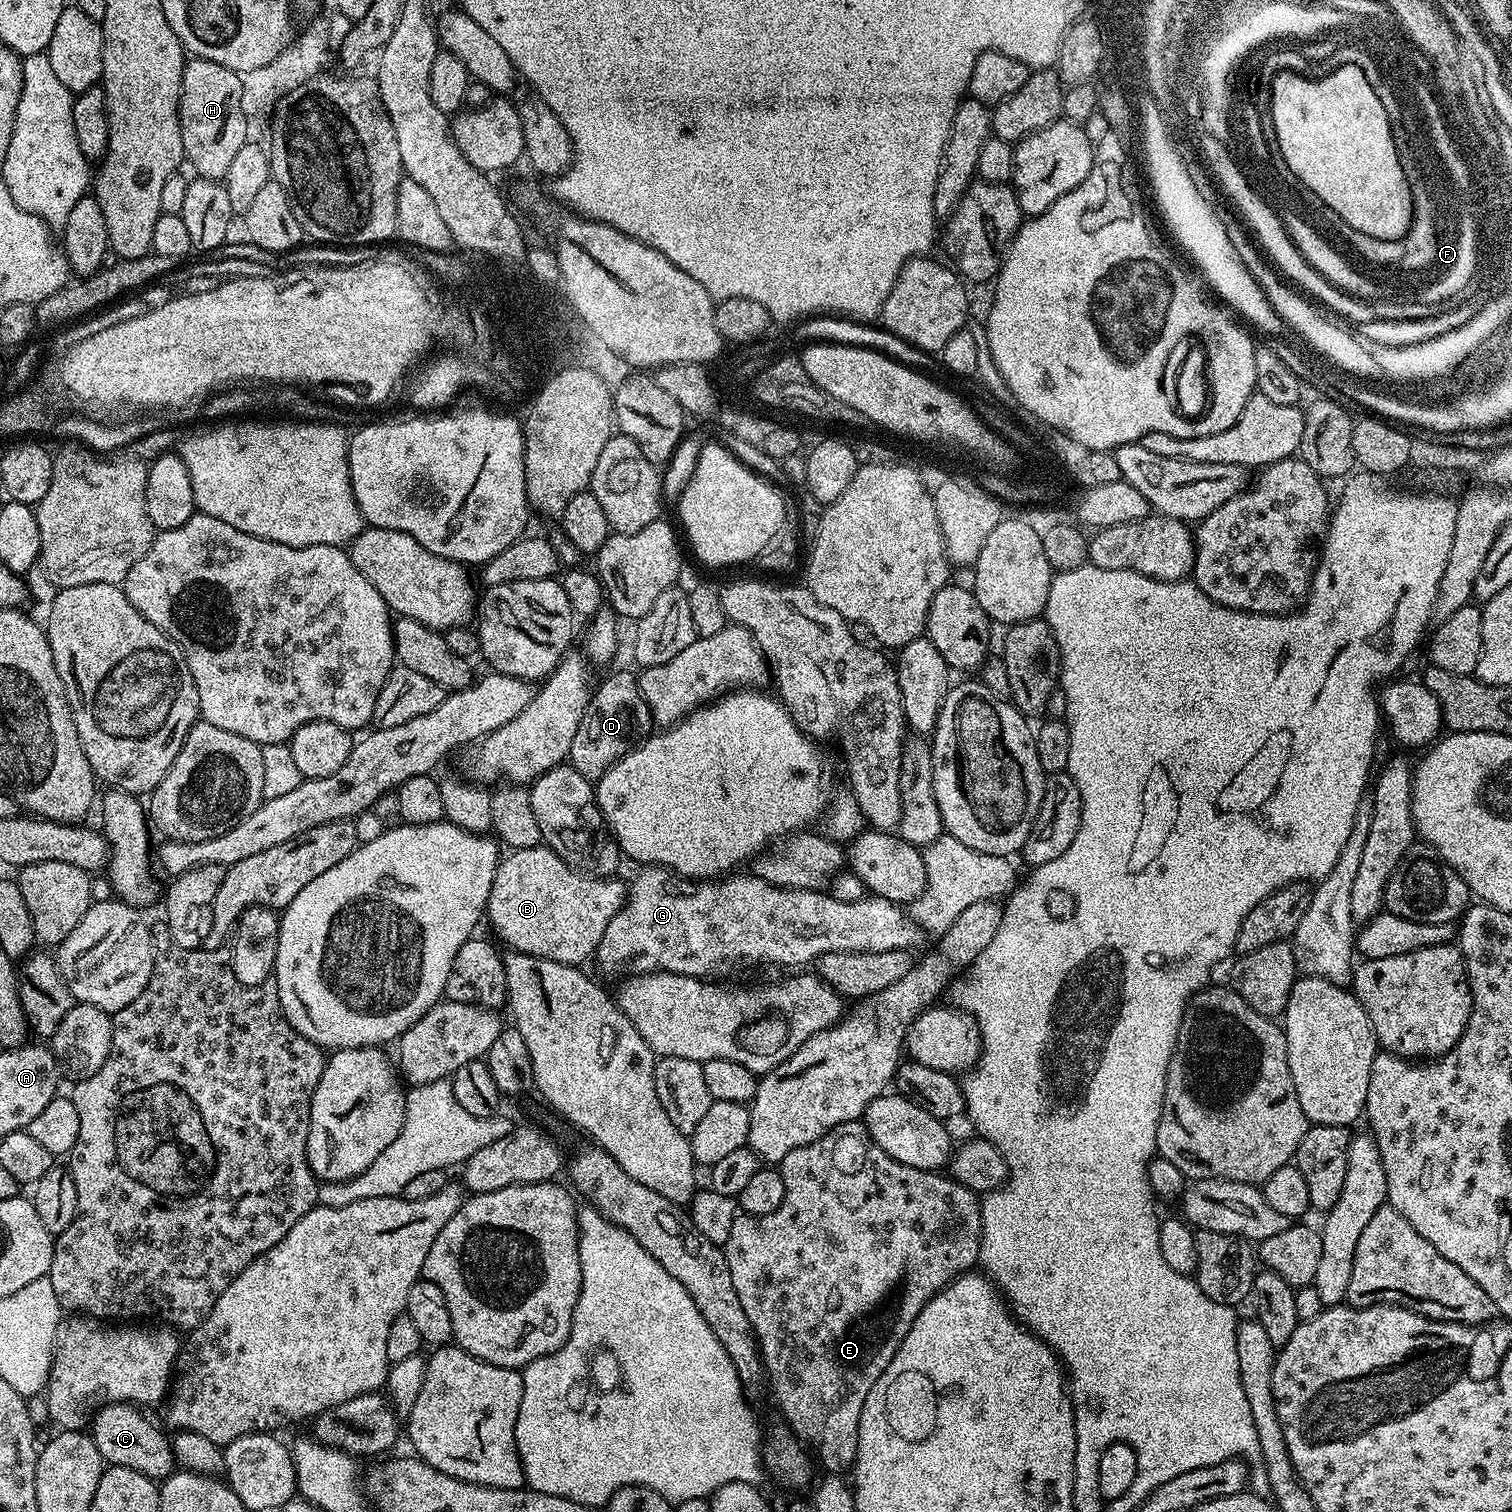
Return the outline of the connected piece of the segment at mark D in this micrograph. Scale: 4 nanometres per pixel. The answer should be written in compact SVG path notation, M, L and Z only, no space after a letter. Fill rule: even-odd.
M616 672L595 685L578 734L574 734L574 742L568 751L570 767L578 770L582 778L593 782L601 780L605 770L637 747L653 728L652 711L642 694L639 679L628 672Z

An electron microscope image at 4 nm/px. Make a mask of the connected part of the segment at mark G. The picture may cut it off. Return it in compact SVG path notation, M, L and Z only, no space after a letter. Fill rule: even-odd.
M644 866L628 884L628 898L618 914L610 918L610 926L606 926L606 934L602 934L602 942L597 946L594 960L597 960L608 972L626 972L625 974L645 974L648 972L673 972L683 976L707 977L707 972L715 970L719 964L732 964L735 960L757 960L760 964L804 964L816 961L823 952L881 952L882 950L915 949L916 938L921 934L921 929L913 924L906 915L901 905L893 904L890 900L884 900L881 896L861 898L858 900L839 900L834 895L825 894L820 890L810 888L779 888L770 882L766 882L760 876L745 874L728 874L715 882L704 882L698 887L697 881L691 878L677 876L675 872L659 866Z

